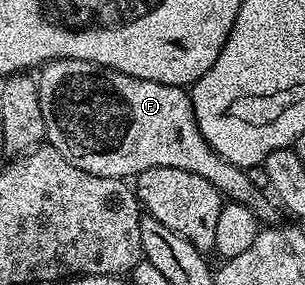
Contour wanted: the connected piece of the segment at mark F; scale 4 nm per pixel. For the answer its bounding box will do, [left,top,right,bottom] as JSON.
[38,57,277,222]

